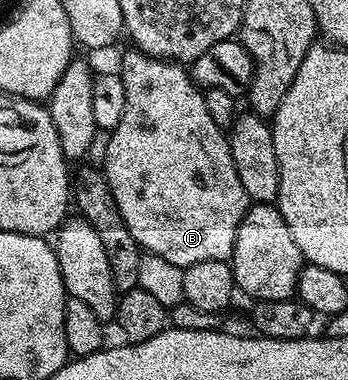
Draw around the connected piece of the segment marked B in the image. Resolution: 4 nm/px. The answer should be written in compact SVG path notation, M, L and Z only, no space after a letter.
M130 49L122 57L119 74L123 81L123 89L127 92L127 102L123 105L123 118L119 120L119 125L115 125L109 132L103 170L107 185L111 189L111 197L115 197L115 205L119 205L119 213L123 217L127 229L131 229L131 237L135 237L142 252L163 257L164 260L181 268L190 267L199 261L232 260L237 230L243 217L249 212L251 200L247 197L247 193L243 193L243 184L239 182L239 173L235 173L235 161L231 157L226 132L219 125L215 125L211 113L207 113L207 101L202 88L194 83L192 74L182 64L174 63L168 59L156 59L150 55L144 55L142 51L136 49Z

